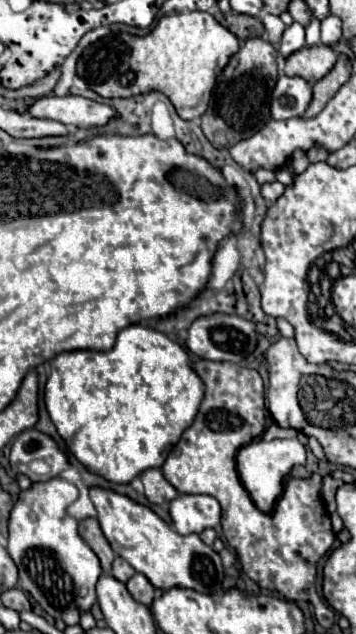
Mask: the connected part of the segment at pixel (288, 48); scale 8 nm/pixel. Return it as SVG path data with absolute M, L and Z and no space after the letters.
M293 21L293 23L285 29L285 33L283 33L279 53L281 53L283 57L287 57L287 55L299 51L301 47L305 47L305 29L303 29L301 23Z

